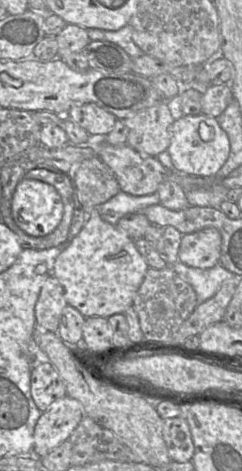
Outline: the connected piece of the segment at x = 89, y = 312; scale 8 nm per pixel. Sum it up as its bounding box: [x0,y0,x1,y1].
[53,208,149,318]

